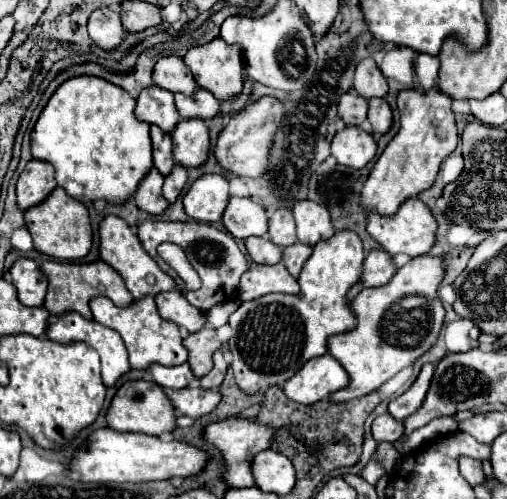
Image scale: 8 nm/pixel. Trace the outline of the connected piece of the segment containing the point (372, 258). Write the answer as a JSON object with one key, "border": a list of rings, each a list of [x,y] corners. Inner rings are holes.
{"border":[[[370,251],[364,259],[364,271],[360,281],[348,291],[346,299],[352,301],[364,287],[380,287],[388,283],[396,273],[396,267],[392,265],[392,257],[386,251]]]}

